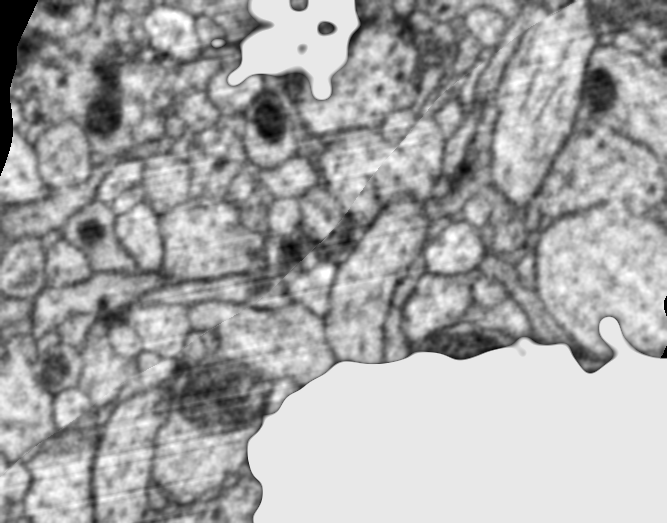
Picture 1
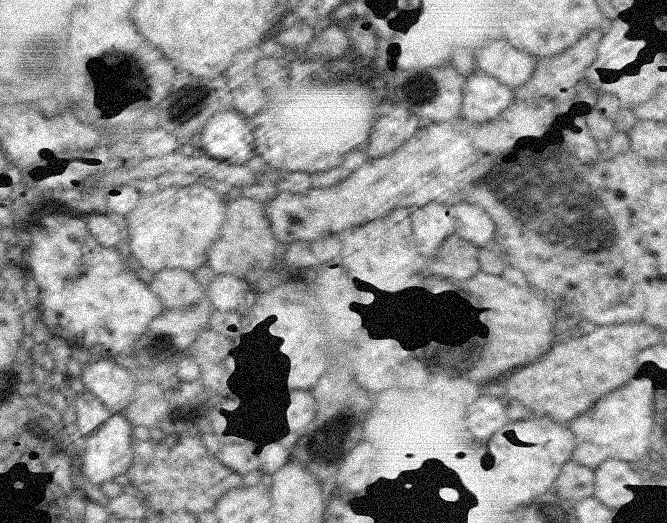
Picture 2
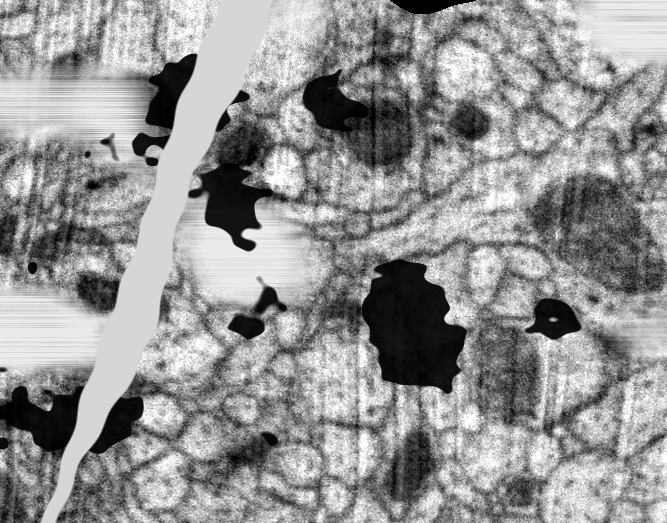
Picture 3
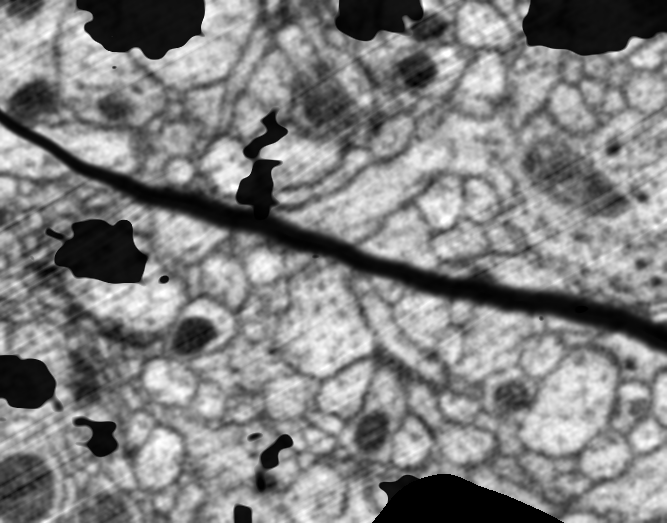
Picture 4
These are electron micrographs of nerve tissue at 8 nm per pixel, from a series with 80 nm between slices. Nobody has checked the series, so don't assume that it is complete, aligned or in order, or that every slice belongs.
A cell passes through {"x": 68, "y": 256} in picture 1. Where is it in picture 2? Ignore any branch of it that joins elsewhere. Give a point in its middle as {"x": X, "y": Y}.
{"x": 357, "y": 468}

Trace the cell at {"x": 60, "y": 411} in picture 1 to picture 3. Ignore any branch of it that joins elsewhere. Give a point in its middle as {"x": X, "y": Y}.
{"x": 545, "y": 453}

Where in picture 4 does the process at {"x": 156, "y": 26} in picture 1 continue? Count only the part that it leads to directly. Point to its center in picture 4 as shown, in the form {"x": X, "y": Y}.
{"x": 158, "y": 462}

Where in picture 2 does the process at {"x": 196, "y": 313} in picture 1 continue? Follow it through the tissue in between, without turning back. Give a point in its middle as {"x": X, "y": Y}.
{"x": 344, "y": 313}

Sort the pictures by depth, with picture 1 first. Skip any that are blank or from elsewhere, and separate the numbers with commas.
1, 4, 2, 3

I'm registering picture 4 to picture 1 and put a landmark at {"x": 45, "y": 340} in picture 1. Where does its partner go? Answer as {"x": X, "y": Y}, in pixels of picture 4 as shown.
{"x": 485, "y": 426}

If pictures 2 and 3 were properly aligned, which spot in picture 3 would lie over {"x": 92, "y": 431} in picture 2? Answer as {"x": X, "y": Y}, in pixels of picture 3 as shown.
{"x": 140, "y": 469}

